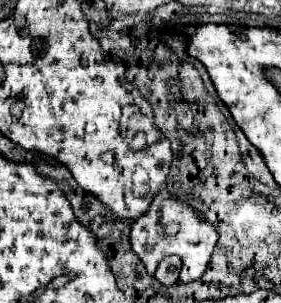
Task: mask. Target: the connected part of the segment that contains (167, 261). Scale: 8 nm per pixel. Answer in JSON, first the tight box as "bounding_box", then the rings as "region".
{"bounding_box":[155,256,181,286],"region":[[[167,256],[161,260],[157,272],[155,272],[155,278],[165,284],[165,286],[171,286],[177,282],[179,278],[179,270],[181,270],[181,258],[179,256]]]}

